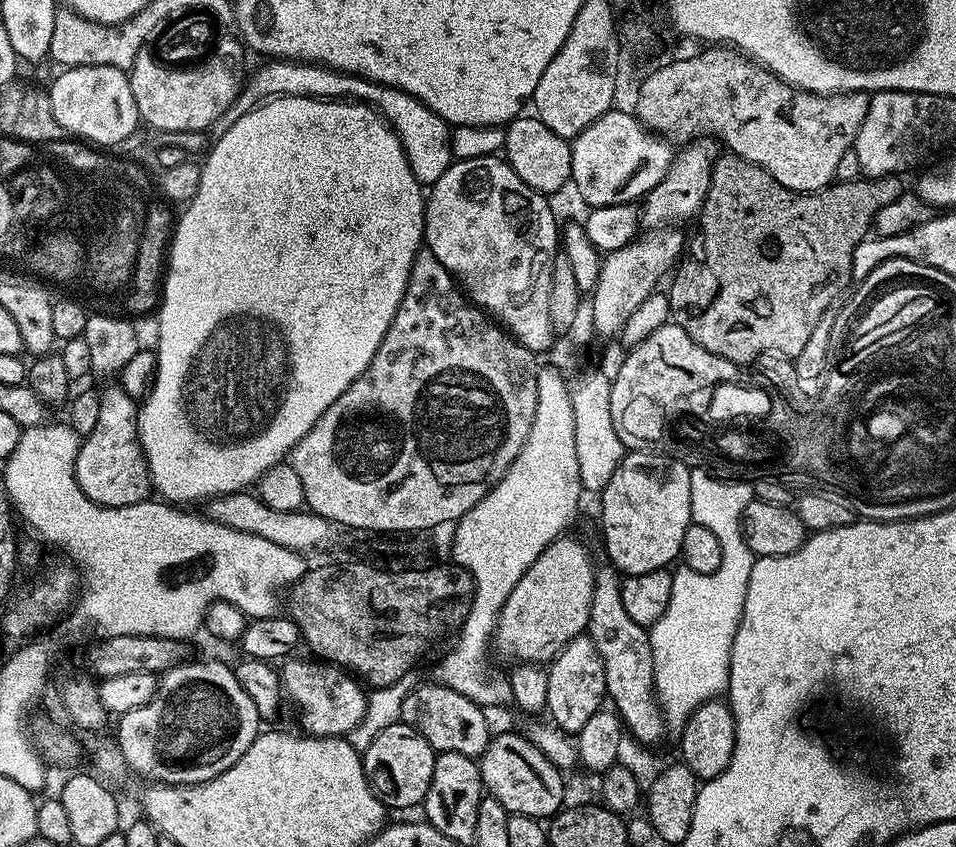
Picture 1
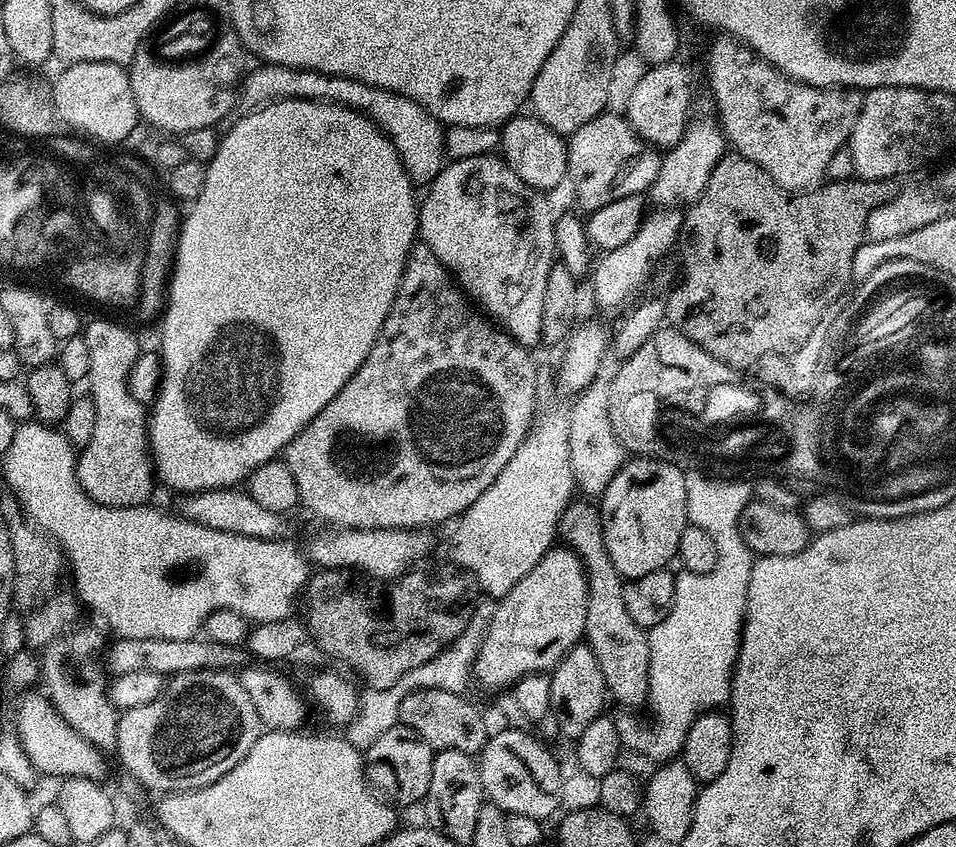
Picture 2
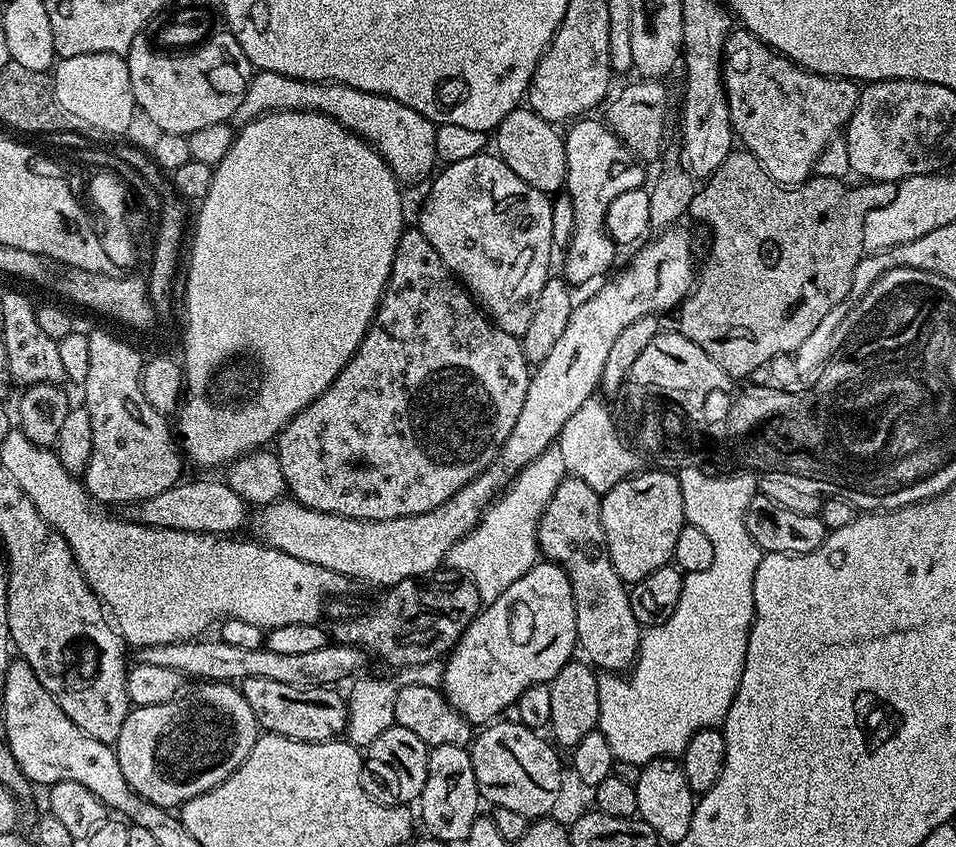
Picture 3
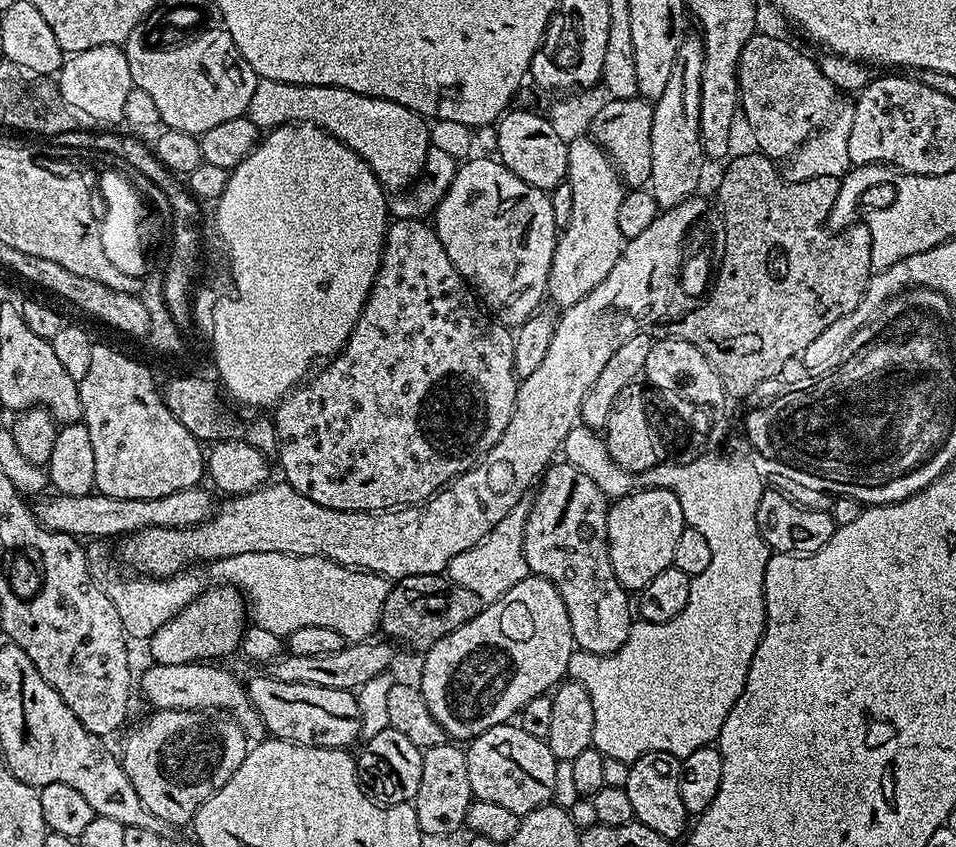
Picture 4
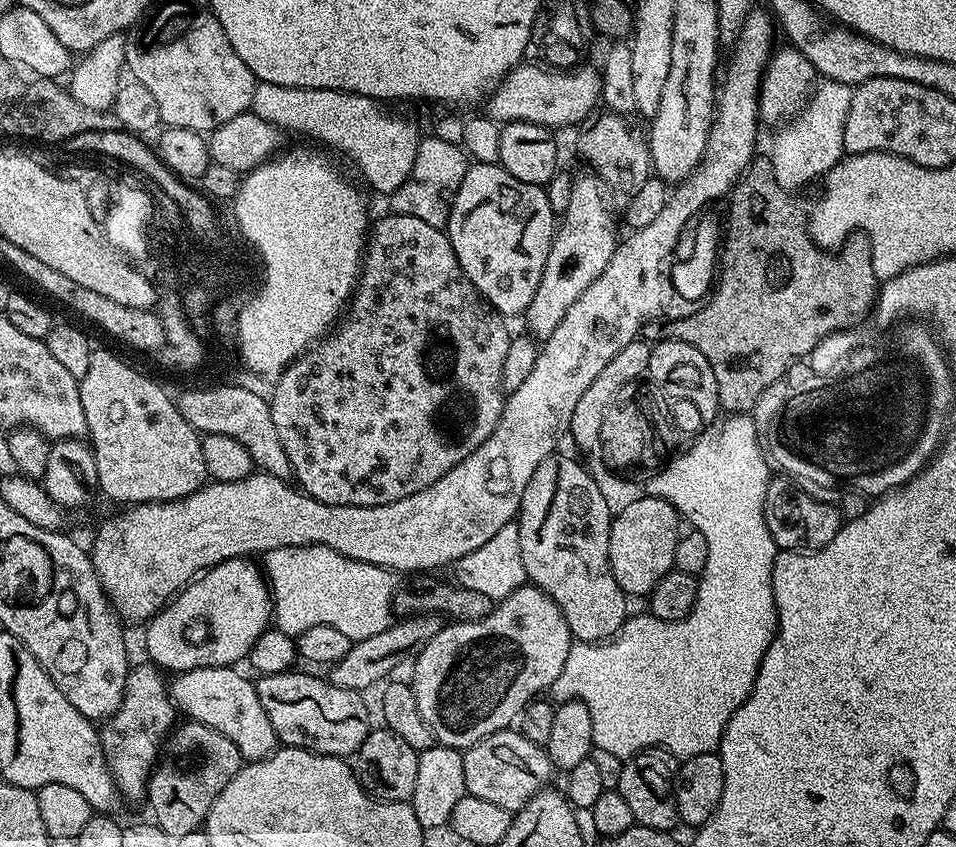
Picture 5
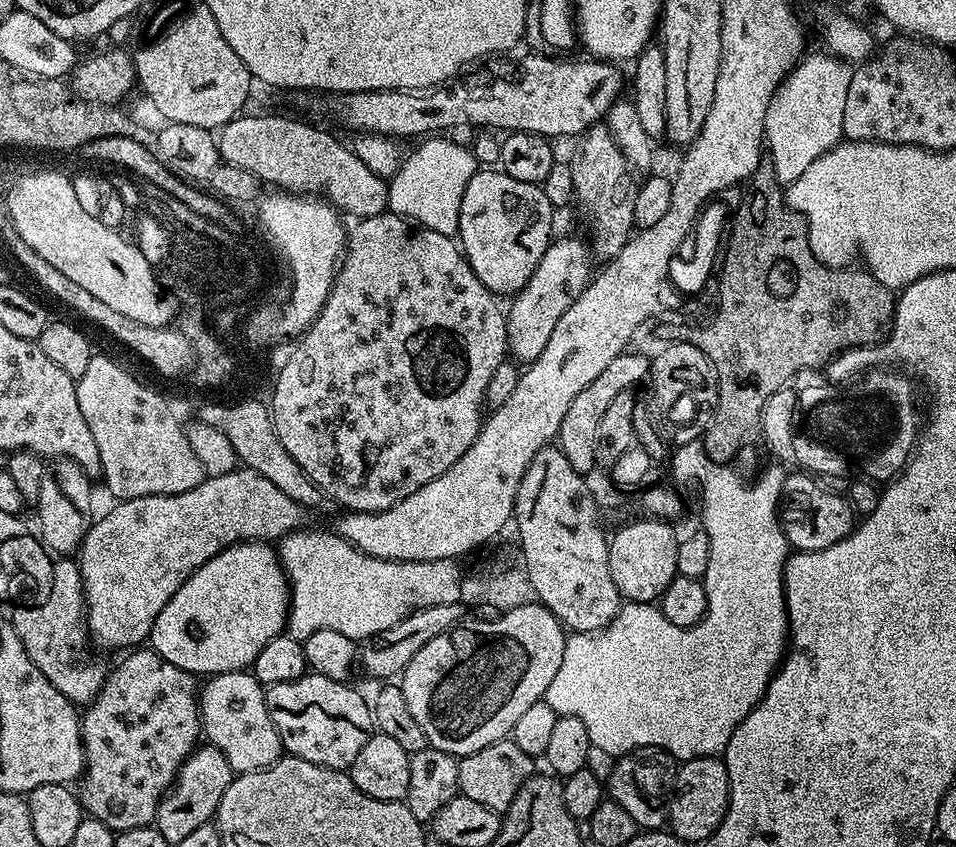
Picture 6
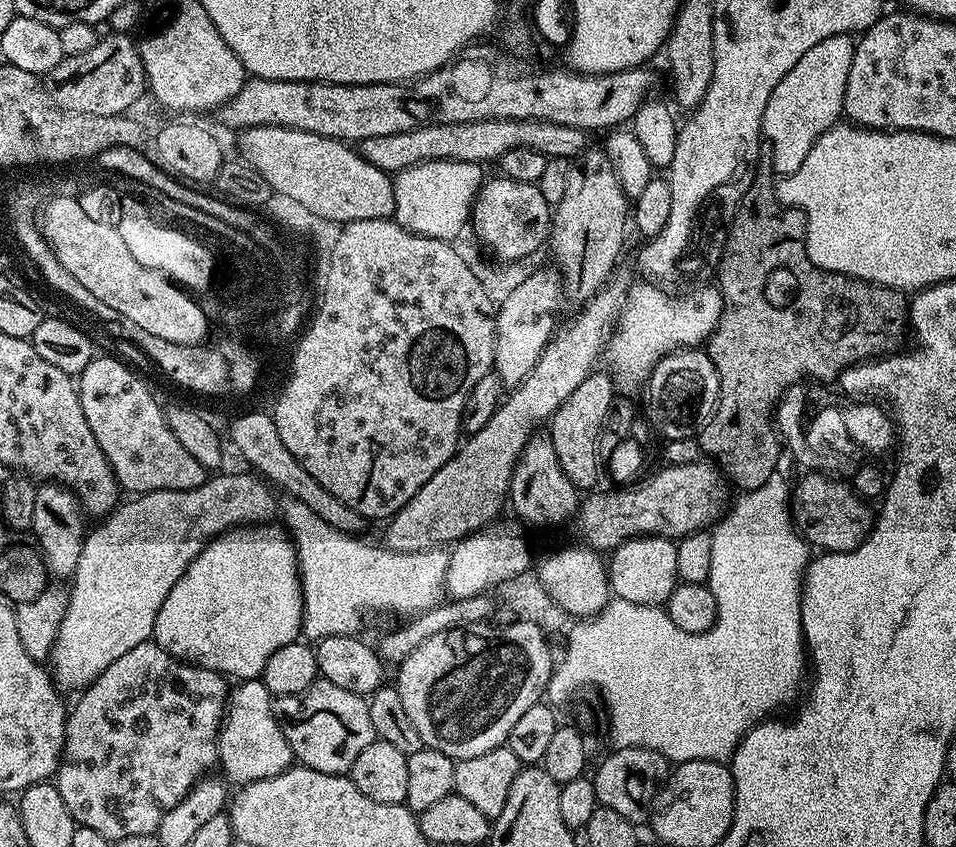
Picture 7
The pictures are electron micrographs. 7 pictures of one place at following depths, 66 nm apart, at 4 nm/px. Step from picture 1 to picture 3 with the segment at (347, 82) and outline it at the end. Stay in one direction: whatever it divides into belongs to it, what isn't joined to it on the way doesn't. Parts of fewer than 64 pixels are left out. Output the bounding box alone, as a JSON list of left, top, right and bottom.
[234,71,490,186]

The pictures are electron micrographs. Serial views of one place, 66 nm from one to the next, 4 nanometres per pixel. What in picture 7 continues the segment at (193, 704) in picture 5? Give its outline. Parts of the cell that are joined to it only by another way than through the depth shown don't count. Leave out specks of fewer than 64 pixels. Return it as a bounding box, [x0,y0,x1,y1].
[216,678,294,786]

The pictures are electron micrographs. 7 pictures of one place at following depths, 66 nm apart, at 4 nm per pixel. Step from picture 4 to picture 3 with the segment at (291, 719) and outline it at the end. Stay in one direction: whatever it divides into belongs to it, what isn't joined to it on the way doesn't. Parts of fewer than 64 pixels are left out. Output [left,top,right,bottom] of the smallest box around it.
[239,678,348,744]

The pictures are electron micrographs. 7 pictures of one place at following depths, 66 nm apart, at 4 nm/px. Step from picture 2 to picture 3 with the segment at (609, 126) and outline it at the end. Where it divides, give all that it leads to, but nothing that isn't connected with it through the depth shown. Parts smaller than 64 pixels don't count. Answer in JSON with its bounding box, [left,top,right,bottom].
[562,118,645,285]

